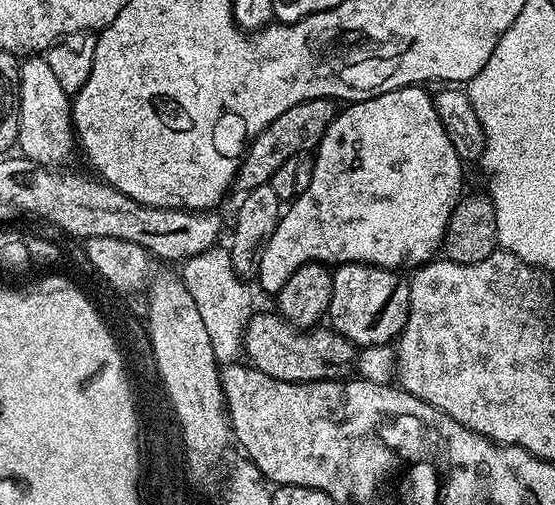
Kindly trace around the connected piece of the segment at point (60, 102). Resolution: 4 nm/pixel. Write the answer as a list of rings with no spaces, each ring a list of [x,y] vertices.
[[[29,57],[19,66],[19,133],[16,146],[21,147],[20,154],[27,159],[34,159],[44,167],[60,168],[61,163],[69,159],[69,154],[75,151],[75,132],[73,130],[73,109],[71,97],[59,85],[51,65],[43,57]]]

